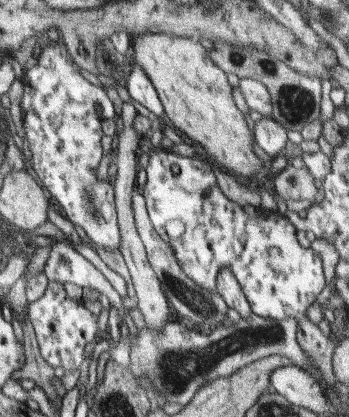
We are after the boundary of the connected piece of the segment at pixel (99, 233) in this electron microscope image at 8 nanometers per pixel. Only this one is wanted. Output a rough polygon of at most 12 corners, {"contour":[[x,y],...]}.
{"contour":[[60,41],[21,77],[30,163],[53,203],[118,249],[112,180],[116,116]]}

